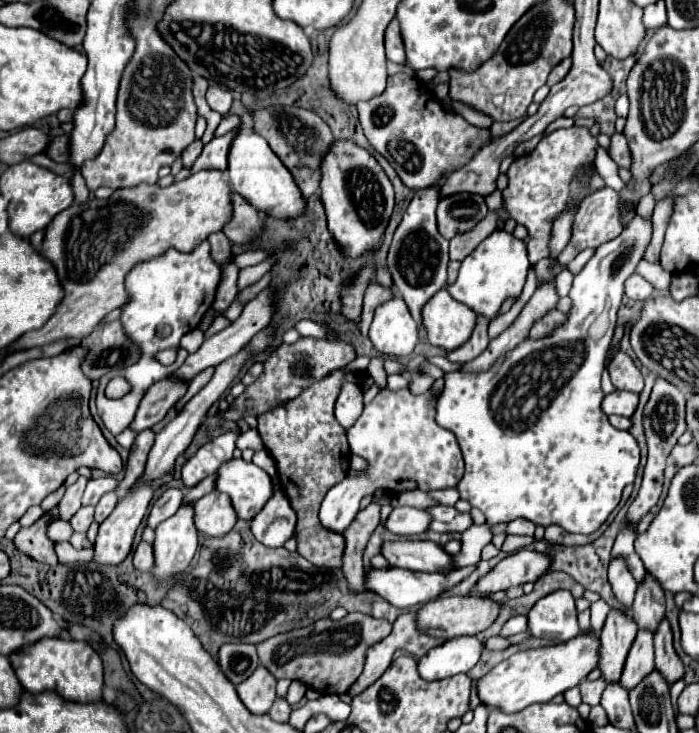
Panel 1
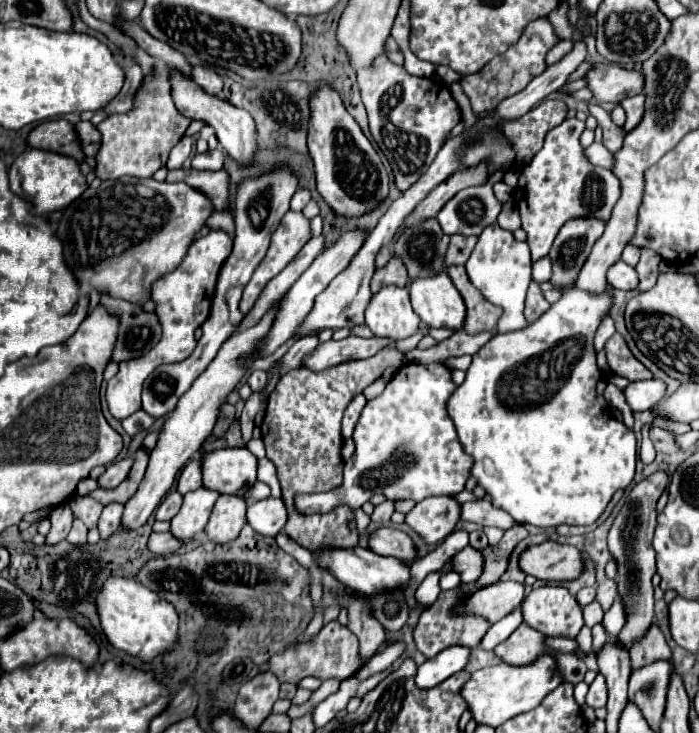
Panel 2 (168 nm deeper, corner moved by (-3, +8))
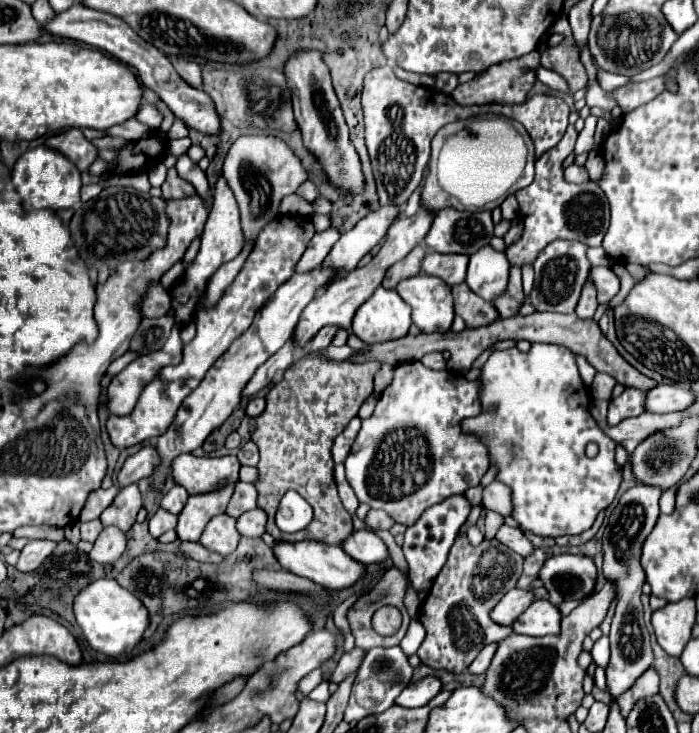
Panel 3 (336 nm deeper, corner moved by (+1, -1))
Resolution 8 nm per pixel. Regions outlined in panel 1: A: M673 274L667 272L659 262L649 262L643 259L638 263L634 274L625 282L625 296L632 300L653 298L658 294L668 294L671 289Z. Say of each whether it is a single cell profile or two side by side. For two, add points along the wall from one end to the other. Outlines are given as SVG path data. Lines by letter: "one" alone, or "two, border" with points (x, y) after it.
A: two, border (635, 272), (643, 276), (652, 285), (656, 293)

